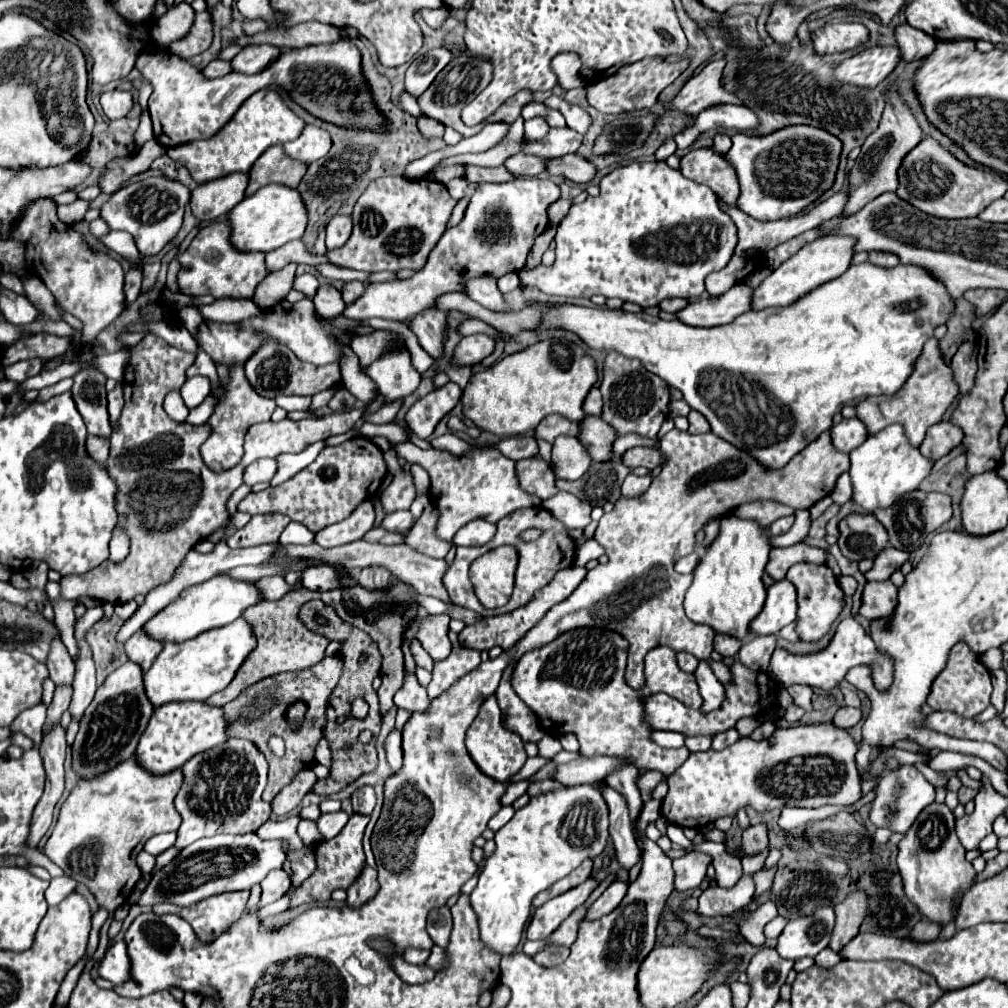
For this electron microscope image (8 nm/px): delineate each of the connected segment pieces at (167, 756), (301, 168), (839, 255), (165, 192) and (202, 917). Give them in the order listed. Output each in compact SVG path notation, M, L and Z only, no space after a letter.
M172 701L154 709L146 731L140 737L136 757L150 773L166 773L182 767L190 757L222 745L228 739L228 721L222 707L204 701Z
M274 145L266 149L266 153L262 153L262 157L258 157L258 161L254 163L254 169L250 169L250 183L246 195L254 195L260 187L270 183L298 187L306 169L306 163L288 157L282 145Z
M826 235L820 237L808 245L804 245L796 255L786 259L778 269L774 269L758 289L754 289L752 309L764 309L764 307L786 307L798 301L802 295L810 293L818 285L840 277L852 261L856 239L850 235Z
M148 177L146 181L130 183L116 191L102 207L100 207L100 219L108 223L110 229L128 231L134 237L134 243L142 257L158 255L178 233L182 225L184 205L190 201L190 191L178 183L170 181L166 177Z
M236 891L236 893L224 893L224 895L202 899L190 907L158 903L154 905L154 913L156 915L166 915L166 913L180 915L192 925L194 933L202 941L214 941L214 937L218 937L234 921L238 921L240 913L246 909L246 901L248 901L248 891Z

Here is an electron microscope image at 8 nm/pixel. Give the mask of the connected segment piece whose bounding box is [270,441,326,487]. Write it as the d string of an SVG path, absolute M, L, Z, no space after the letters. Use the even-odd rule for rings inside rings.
M316 441L312 443L308 449L304 449L302 453L296 453L296 455L278 455L278 469L270 481L270 485L275 487L288 481L290 475L296 475L298 471L302 471L304 467L308 467L316 457L318 453L326 447L326 441Z

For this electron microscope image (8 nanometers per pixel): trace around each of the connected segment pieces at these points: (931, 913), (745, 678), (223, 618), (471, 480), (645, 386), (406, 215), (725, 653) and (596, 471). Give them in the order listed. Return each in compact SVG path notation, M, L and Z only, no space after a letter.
M944 803L928 805L918 821L910 827L906 837L898 843L898 869L908 901L930 923L942 925L942 929L954 919L954 901L960 893L966 893L976 879L976 871L966 861L966 849L956 837L954 815Z
M734 661L728 669L730 669L730 675L732 675L732 683L725 687L726 698L724 703L720 705L720 709L714 709L710 713L694 711L694 709L682 705L678 699L670 697L670 695L658 693L658 695L652 695L644 701L648 723L658 731L676 731L676 733L682 733L684 737L692 737L692 735L714 737L722 731L732 729L736 725L736 721L742 719L742 717L756 717L766 709L778 707L778 703L780 703L778 685L768 673L752 671L750 667L742 665L740 661Z
M218 575L200 585L192 585L190 589L186 589L186 593L182 593L182 597L174 601L174 605L168 605L166 609L162 609L162 613L158 613L154 619L146 623L146 631L162 643L186 641L196 637L198 633L204 633L214 627L224 627L236 621L248 607L258 605L262 599L264 597L254 583L240 581L228 575Z
M406 441L394 445L398 457L404 457L410 463L418 463L430 475L430 497L432 503L440 511L438 535L446 541L452 541L454 533L472 519L486 519L490 523L498 523L504 515L510 515L518 509L540 507L540 499L536 495L526 493L516 475L516 463L504 457L494 445L474 445L470 451L462 455L452 455L450 451L440 449L418 449L414 443Z
M610 351L604 363L604 377L600 383L600 391L604 397L602 419L618 429L618 435L638 433L642 437L656 437L660 425L668 417L668 383L658 375L646 371L638 359L628 359L616 351Z
M404 177L374 179L354 207L354 231L350 239L340 249L326 251L326 257L336 267L368 273L422 269L430 251L444 235L454 205L456 201L438 181L410 181Z
M718 633L718 635L714 637L714 651L718 651L722 657L734 657L734 655L738 653L740 645L742 645L742 643L740 643L738 639L726 637L726 635L722 635L722 633Z
M620 459L606 461L606 463L594 463L586 477L580 477L578 481L556 481L560 491L568 491L576 495L582 501L604 505L606 501L614 503L620 497L620 485L626 479L630 469L622 465Z

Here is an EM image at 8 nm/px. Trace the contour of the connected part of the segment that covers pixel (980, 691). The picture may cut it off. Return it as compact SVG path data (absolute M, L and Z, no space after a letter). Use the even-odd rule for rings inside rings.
M960 641L952 647L946 669L934 679L928 695L928 705L936 711L954 711L962 717L976 717L990 705L990 693L990 671L980 663L978 655L974 655L974 651L964 641Z

